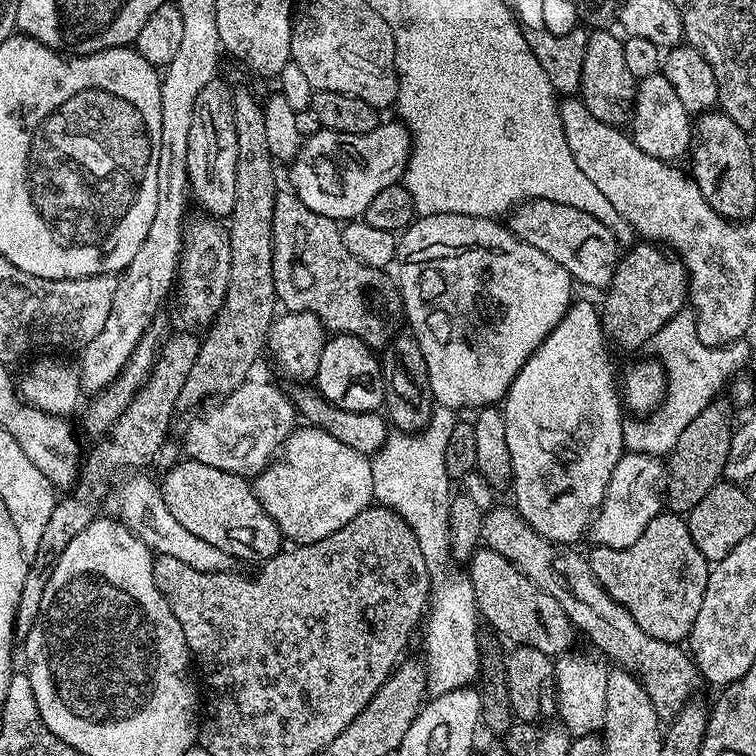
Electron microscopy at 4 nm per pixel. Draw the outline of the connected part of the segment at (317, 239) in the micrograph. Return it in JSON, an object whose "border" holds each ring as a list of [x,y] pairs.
{"border":[[[277,191],[272,222],[272,278],[277,301],[290,312],[311,312],[329,333],[354,336],[373,350],[383,349],[392,336],[389,326],[391,308],[399,301],[397,285],[391,279],[388,281],[381,269],[365,268],[358,258],[351,256],[344,248],[340,234],[341,229],[334,226],[333,220],[314,214],[295,192]]]}

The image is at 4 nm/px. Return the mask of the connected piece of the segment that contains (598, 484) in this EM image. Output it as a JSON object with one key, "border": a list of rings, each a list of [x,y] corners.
{"border":[[[579,300],[568,305],[568,312],[520,367],[502,401],[506,450],[510,452],[511,503],[519,519],[530,524],[539,536],[553,542],[576,542],[572,540],[583,532],[585,535],[594,513],[604,501],[610,474],[626,451],[626,420],[620,417],[622,400],[617,385],[615,388],[612,382],[612,366],[604,349],[606,337],[600,326],[600,314],[597,305]]]}

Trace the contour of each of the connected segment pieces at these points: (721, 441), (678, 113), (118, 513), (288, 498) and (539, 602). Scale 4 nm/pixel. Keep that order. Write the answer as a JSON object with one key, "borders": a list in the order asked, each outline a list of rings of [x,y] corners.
{"borders":[[[[713,402],[693,421],[685,423],[678,431],[676,448],[666,460],[666,508],[669,512],[686,514],[715,484],[721,483],[724,476],[726,454],[730,450],[730,438],[734,424],[728,421],[728,408],[719,402]]],[[[662,74],[648,76],[639,81],[634,111],[630,116],[630,135],[634,143],[646,154],[665,162],[675,161],[675,156],[680,156],[689,151],[694,140],[694,124],[690,113],[682,106],[678,94],[674,94],[674,86]]],[[[144,474],[129,475],[129,480],[122,481],[117,488],[116,485],[109,487],[102,503],[103,511],[111,519],[130,529],[144,543],[145,549],[151,550],[156,556],[178,558],[178,562],[186,562],[186,566],[194,566],[194,570],[203,572],[233,571],[232,557],[218,550],[218,546],[202,542],[202,538],[190,534],[190,530],[186,530],[186,526],[182,526],[174,518],[174,514],[170,514],[157,481],[140,475]]],[[[311,426],[293,427],[278,455],[268,467],[256,473],[250,485],[262,510],[266,510],[266,514],[270,514],[270,518],[278,526],[281,537],[296,544],[313,544],[334,534],[334,530],[346,526],[346,522],[350,522],[363,508],[373,503],[372,466],[369,457],[350,450],[350,446],[342,446],[342,442],[338,442],[338,438],[330,438],[326,430]]],[[[480,546],[467,561],[470,591],[476,600],[476,611],[500,636],[505,636],[516,646],[542,650],[549,658],[559,657],[567,653],[572,644],[574,629],[566,610],[550,598],[530,578],[526,578],[502,554],[494,554],[494,550]]]]}

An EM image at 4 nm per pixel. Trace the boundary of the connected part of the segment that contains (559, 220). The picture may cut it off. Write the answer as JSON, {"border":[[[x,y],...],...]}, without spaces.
{"border":[[[523,200],[506,216],[506,227],[522,242],[542,250],[562,266],[577,285],[607,289],[618,263],[618,241],[615,235],[598,218],[578,210],[574,204],[562,204],[549,200]]]}

